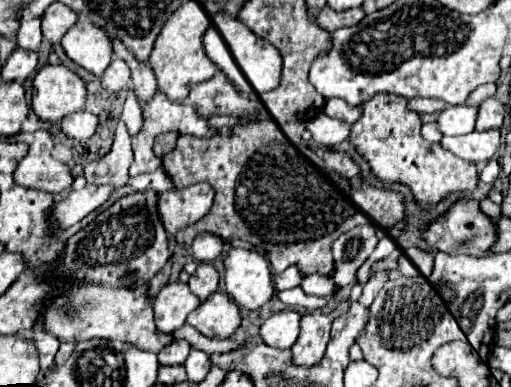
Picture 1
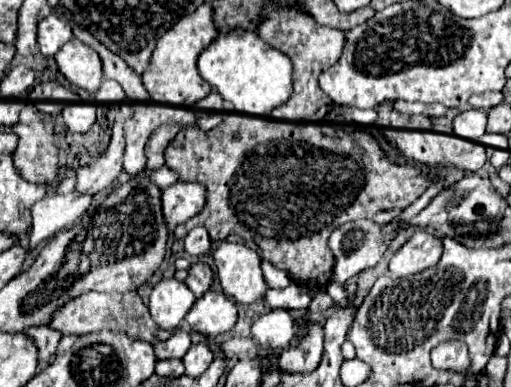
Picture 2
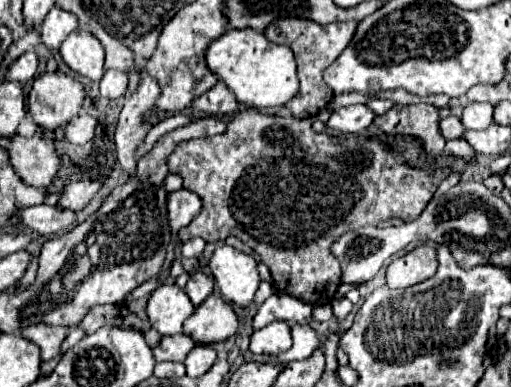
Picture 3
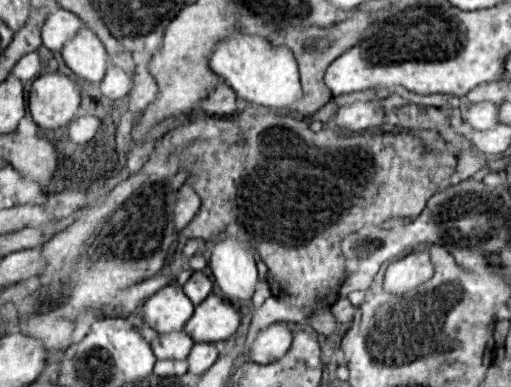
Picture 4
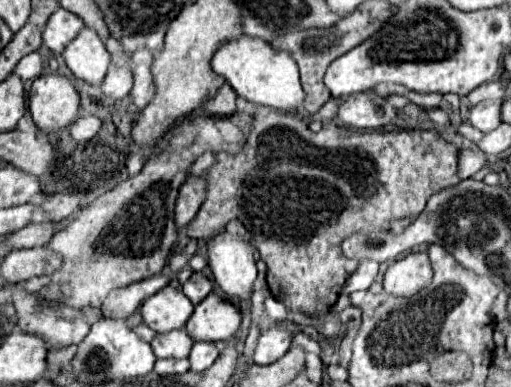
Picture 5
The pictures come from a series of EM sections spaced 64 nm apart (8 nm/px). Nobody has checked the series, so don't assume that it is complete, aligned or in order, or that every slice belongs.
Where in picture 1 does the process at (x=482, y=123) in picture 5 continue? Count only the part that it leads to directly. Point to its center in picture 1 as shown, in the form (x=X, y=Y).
(x=462, y=120)

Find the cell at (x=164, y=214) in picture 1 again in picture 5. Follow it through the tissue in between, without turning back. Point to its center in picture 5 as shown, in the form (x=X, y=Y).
(x=193, y=194)

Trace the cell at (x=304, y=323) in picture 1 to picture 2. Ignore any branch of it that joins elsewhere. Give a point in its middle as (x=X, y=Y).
(x=308, y=357)

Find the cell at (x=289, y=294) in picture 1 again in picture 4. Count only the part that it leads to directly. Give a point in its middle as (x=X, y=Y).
(x=274, y=311)

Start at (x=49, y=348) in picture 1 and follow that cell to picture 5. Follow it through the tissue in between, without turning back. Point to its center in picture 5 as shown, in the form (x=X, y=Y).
(x=66, y=326)

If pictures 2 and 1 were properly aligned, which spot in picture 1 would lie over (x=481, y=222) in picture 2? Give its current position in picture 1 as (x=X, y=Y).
(x=472, y=237)

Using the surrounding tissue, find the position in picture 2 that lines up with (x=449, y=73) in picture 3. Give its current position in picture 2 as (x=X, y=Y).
(x=448, y=82)

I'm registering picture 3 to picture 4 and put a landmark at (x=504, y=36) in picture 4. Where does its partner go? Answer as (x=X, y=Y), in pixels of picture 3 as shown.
(x=504, y=36)

